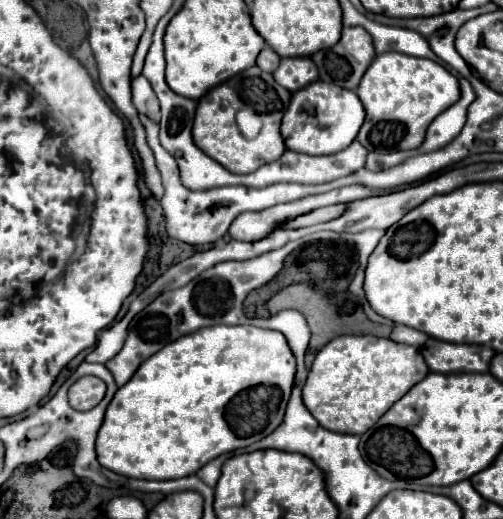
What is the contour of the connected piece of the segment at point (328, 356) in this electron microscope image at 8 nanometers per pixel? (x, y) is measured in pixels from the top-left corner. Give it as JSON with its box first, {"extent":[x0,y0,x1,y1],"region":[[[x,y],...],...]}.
{"extent":[303,336,429,434],"region":[[[339,336],[321,348],[303,386],[303,404],[311,416],[327,430],[341,434],[365,434],[375,422],[403,396],[411,386],[421,382],[429,368],[417,348],[377,336]]]}

